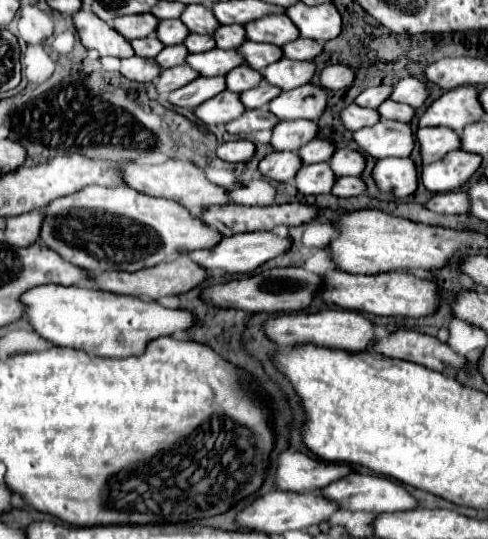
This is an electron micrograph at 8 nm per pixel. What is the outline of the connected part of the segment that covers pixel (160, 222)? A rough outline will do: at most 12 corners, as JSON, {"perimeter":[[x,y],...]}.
{"perimeter":[[85,186],[39,242],[89,272],[137,272],[221,234],[173,200]]}

